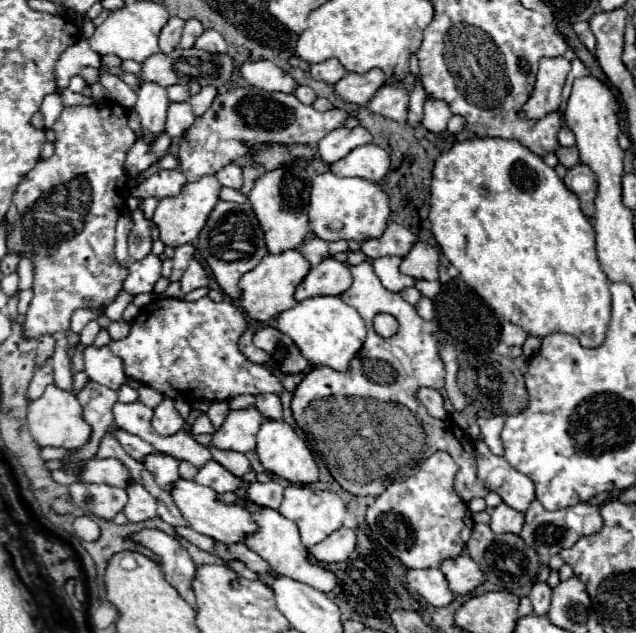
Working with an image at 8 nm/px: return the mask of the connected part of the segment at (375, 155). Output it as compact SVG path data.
M369 143L353 149L347 157L329 163L327 169L337 177L363 177L369 181L381 181L389 171L389 155Z

